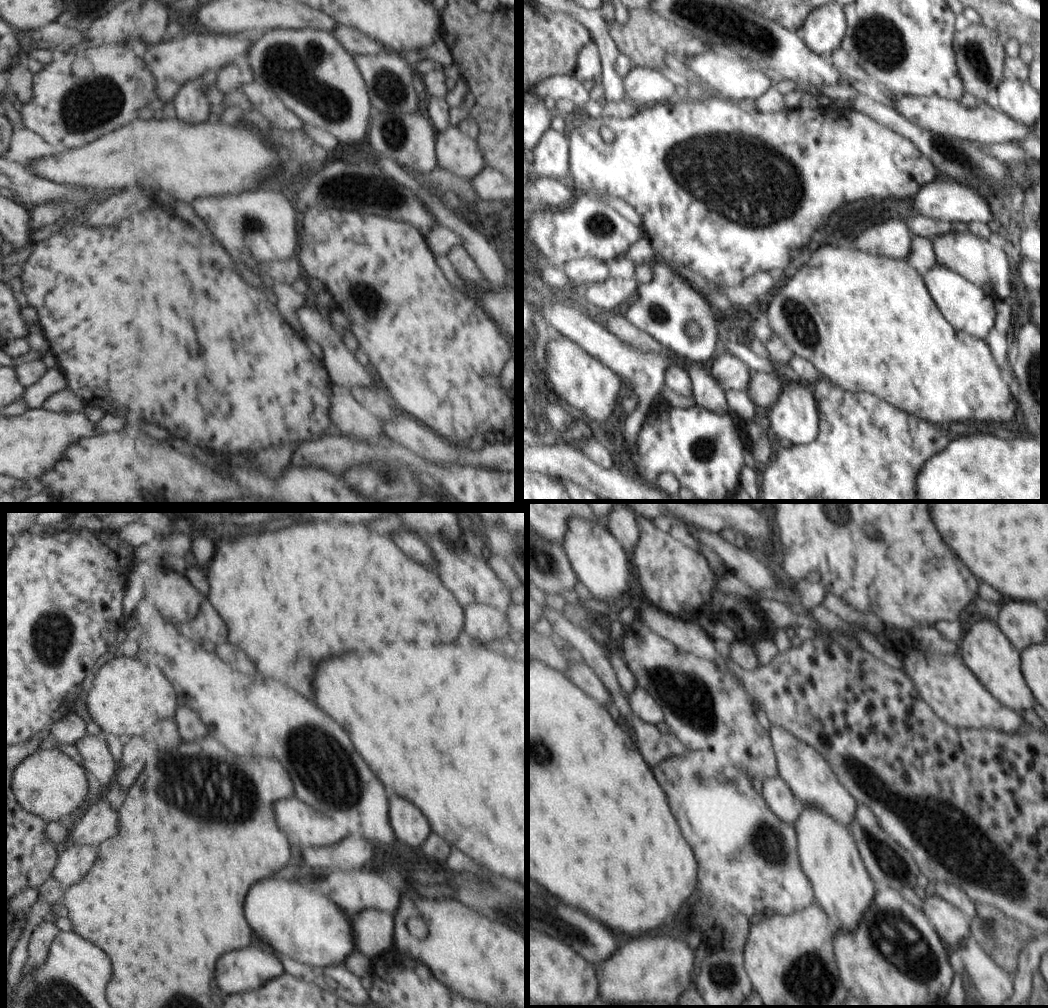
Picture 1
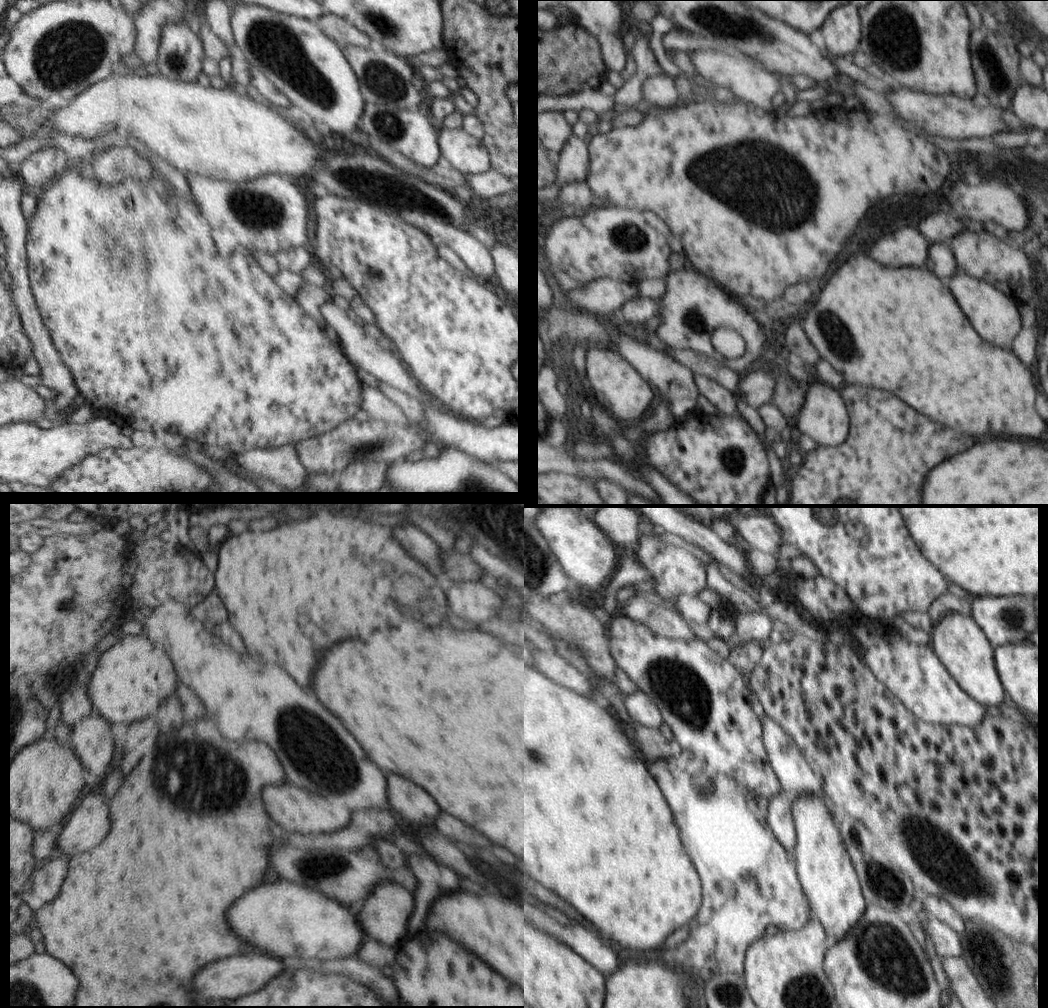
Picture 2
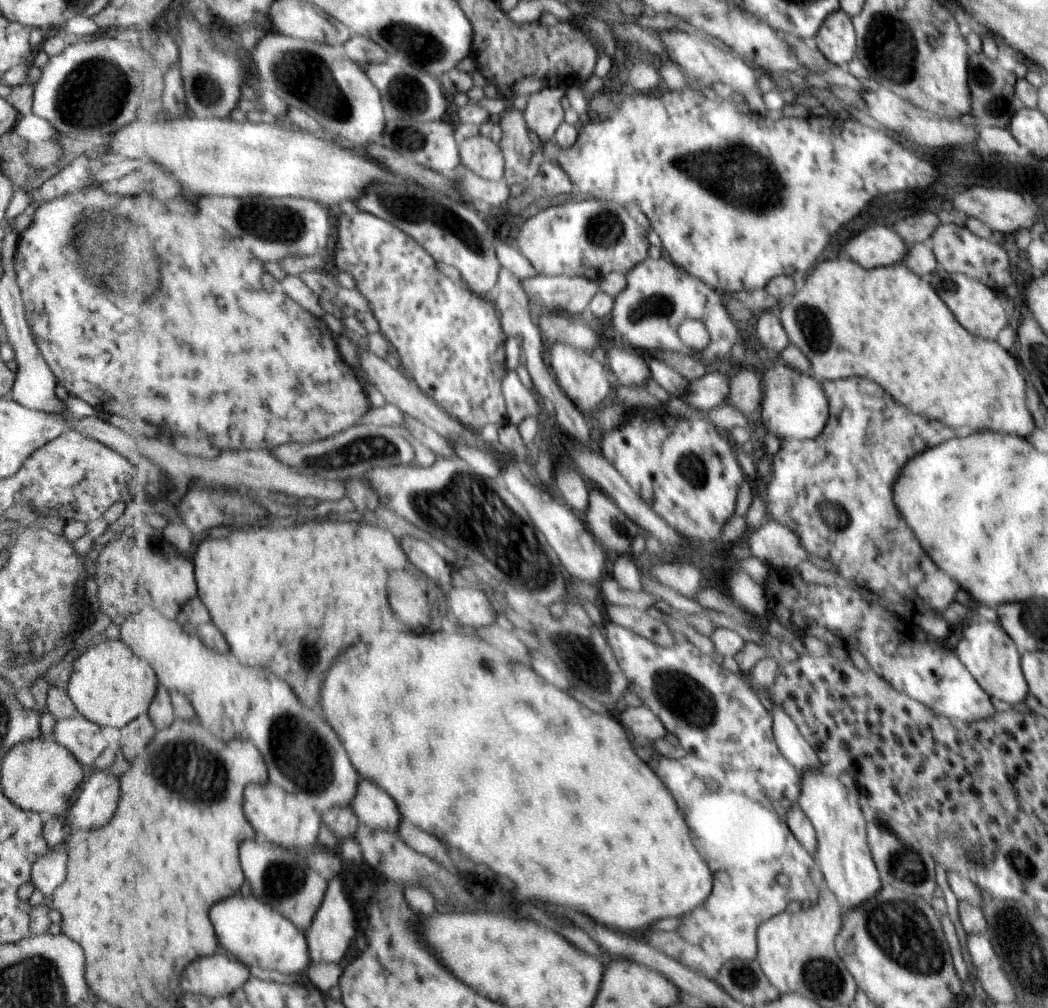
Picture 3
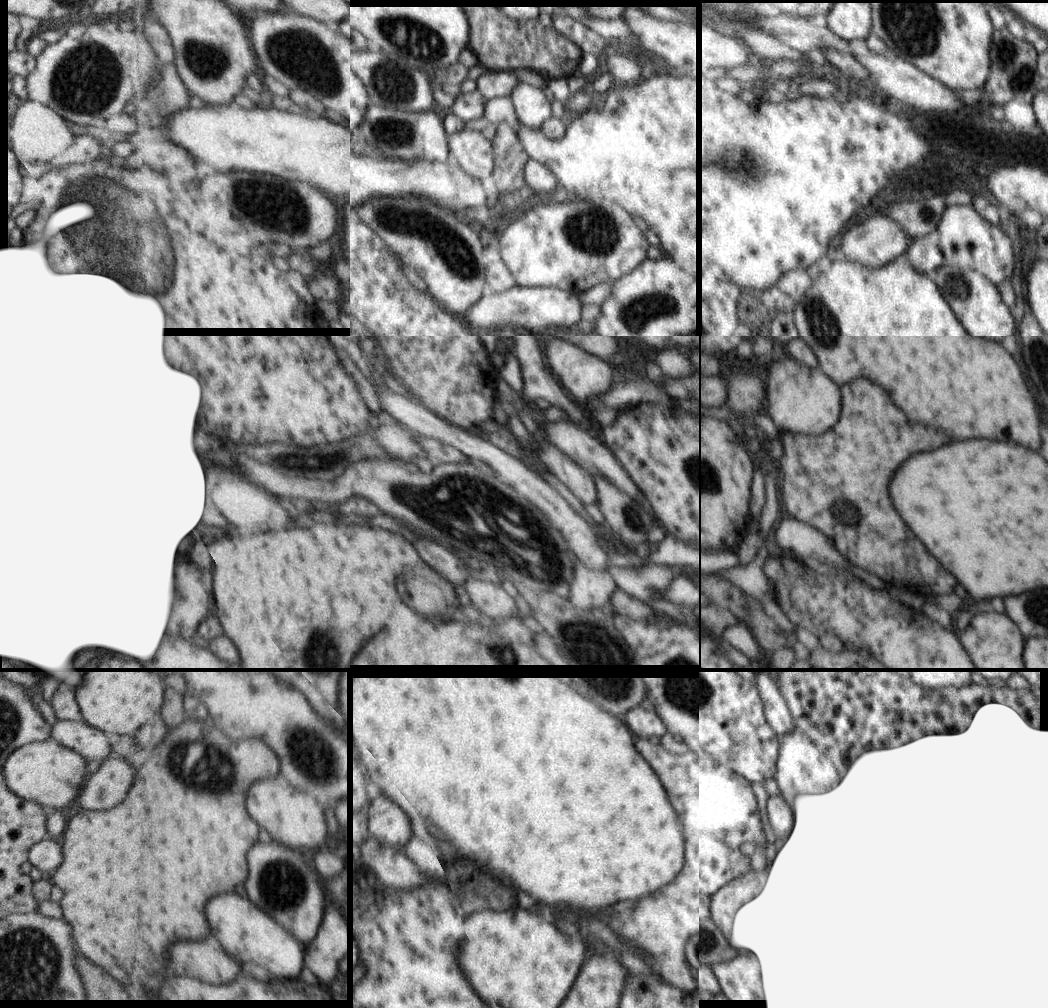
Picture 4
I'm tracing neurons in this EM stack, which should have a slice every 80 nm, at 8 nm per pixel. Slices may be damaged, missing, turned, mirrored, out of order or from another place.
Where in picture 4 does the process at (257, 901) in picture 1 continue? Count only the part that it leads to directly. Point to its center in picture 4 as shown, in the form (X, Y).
(250, 936)

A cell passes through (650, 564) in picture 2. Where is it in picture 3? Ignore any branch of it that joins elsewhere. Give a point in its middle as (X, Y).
(684, 578)

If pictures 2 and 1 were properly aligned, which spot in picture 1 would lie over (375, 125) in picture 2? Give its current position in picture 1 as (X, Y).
(379, 130)

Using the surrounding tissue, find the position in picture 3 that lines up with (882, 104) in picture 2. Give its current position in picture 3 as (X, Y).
(877, 114)

